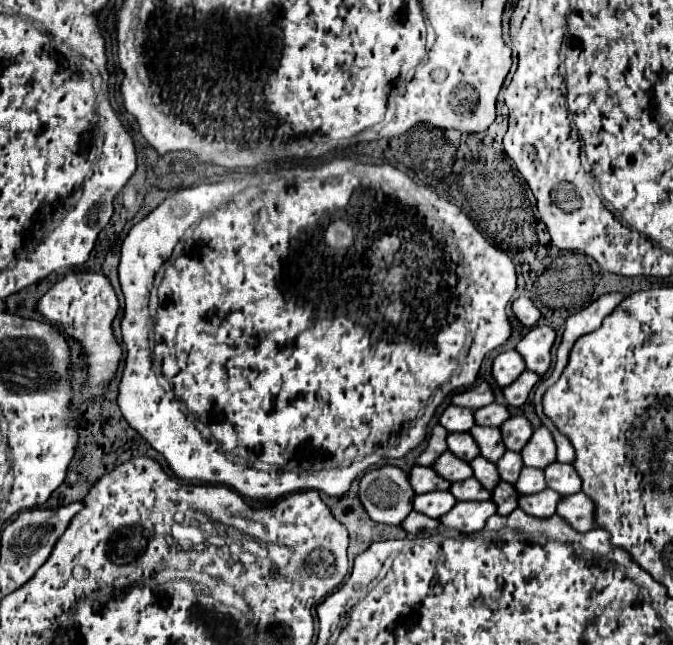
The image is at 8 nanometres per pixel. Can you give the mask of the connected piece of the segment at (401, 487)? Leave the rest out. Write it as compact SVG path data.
M393 465L365 473L359 483L359 499L375 523L401 525L413 511L413 497L409 475Z

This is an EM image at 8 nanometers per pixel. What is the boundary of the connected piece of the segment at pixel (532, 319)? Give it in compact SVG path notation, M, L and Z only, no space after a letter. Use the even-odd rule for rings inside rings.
M519 297L513 301L513 313L517 315L517 319L525 325L525 327L533 327L539 317L541 317L541 311L535 307L535 303L529 299L529 297Z

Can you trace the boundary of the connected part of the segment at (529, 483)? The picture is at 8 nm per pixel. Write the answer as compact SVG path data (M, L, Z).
M523 467L521 471L521 477L519 481L515 483L515 489L521 493L521 495L533 495L533 493L539 493L547 487L545 483L545 473L543 469L533 469L533 467Z

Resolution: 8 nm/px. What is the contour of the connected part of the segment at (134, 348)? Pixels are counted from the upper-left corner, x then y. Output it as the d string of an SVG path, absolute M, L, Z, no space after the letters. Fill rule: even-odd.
M335 159L313 171L303 171L299 167L277 169L273 173L267 171L267 173L245 175L245 179L205 183L199 187L183 189L167 197L145 219L141 219L137 225L131 227L131 231L121 243L121 261L119 261L119 281L125 295L121 333L123 333L123 343L127 347L127 357L125 357L125 367L119 383L117 403L127 423L155 451L159 451L167 459L171 471L177 477L185 481L225 485L235 489L243 497L265 499L265 501L275 501L283 495L297 493L297 491L311 491L311 489L333 497L341 497L349 491L351 483L369 467L385 459L401 459L425 441L427 425L433 419L439 403L451 391L473 385L481 369L483 357L511 337L507 305L511 303L511 297L515 295L515 289L517 289L517 271L511 257L501 249L493 247L489 239L485 239L477 231L473 221L460 207L431 190L434 189L409 179L403 171L395 169L389 163L365 165L349 159ZM191 225L199 227L195 233L195 243L175 259L171 269L165 271L165 279L159 285L159 293L157 293L159 297L157 315L152 319L149 312L149 296L154 286L155 271L169 259L175 243L179 241L179 233L185 233ZM449 227L459 239L461 249L457 247L457 239L453 239L453 233L449 231ZM461 251L469 267L469 279L467 279L465 263L461 263ZM150 333L155 343L153 357L163 367L163 375L171 391L165 391L159 385L157 375L153 371ZM257 461L265 463L265 467L259 469Z

